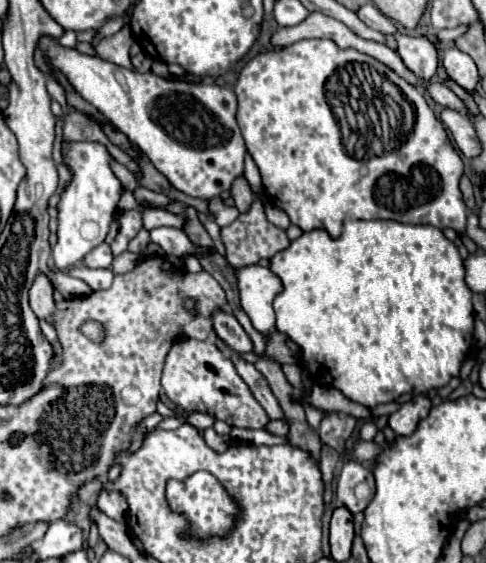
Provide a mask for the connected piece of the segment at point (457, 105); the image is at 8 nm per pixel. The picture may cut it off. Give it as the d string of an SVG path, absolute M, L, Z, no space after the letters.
M434 83L434 85L426 85L426 89L428 89L428 93L430 93L430 97L436 101L436 103L440 103L440 105L444 105L444 107L450 107L450 109L456 109L456 111L460 111L460 113L466 113L464 111L464 103L448 89L448 87L444 87L444 85L440 85L440 83Z

